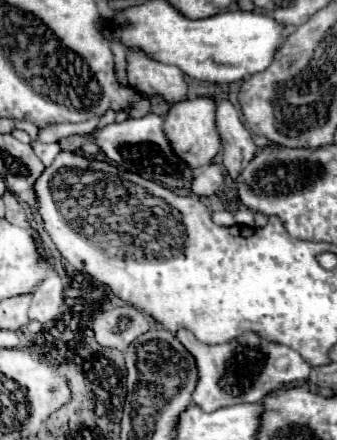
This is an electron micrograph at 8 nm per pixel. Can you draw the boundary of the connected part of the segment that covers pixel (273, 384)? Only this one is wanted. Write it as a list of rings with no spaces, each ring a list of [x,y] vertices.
[[[179,330],[177,338],[195,356],[195,362],[197,362],[199,380],[193,390],[193,402],[209,412],[223,406],[259,402],[265,394],[281,386],[307,380],[313,368],[295,350],[279,342],[265,340],[263,336],[255,332],[249,332],[249,334],[245,332],[239,338],[225,344],[217,344],[217,346],[199,342],[189,330]]]

